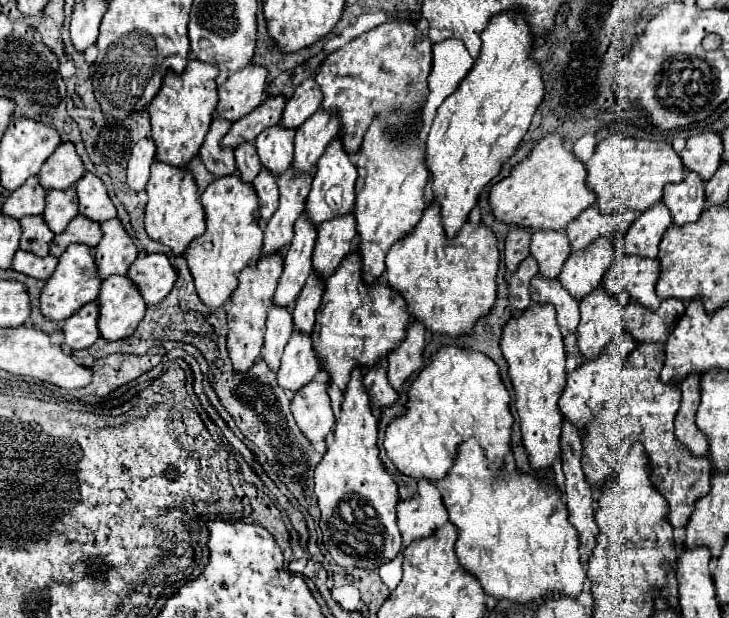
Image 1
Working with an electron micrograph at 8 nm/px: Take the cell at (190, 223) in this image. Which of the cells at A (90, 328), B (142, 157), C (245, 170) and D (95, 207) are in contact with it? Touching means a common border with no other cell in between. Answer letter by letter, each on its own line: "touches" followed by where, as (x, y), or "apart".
A: apart
B: touches (150, 173)
C: apart
D: apart

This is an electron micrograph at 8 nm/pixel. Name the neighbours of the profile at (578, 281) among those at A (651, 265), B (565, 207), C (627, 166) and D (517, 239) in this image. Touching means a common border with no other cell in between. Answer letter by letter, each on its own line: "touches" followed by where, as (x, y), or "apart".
A: touches (608, 268)
B: apart
C: apart
D: apart

